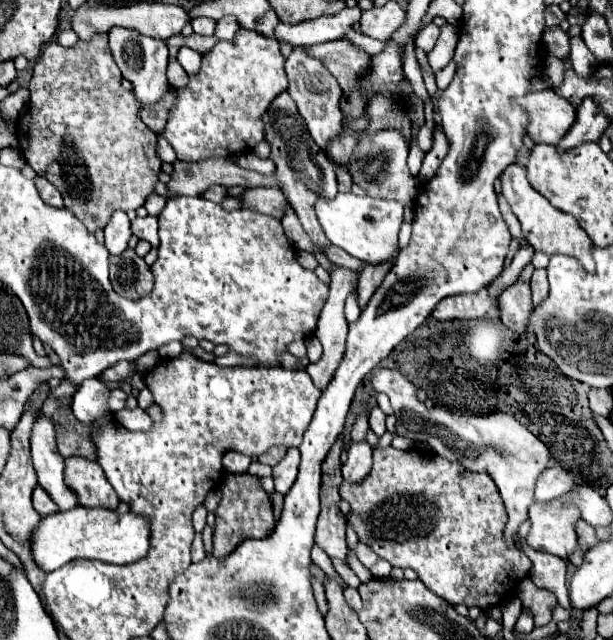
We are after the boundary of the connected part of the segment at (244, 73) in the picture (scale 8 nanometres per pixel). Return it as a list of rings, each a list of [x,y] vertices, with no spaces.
[[[240,29],[232,41],[218,41],[212,51],[202,55],[202,67],[190,75],[184,89],[176,89],[176,103],[168,113],[168,123],[162,137],[174,147],[180,161],[202,161],[212,157],[232,157],[236,153],[252,151],[256,143],[264,139],[262,115],[268,111],[274,97],[288,89],[288,77],[284,71],[284,57],[276,39],[266,39],[256,31]]]

